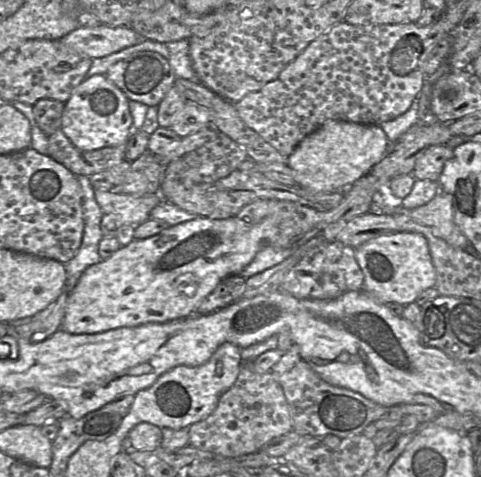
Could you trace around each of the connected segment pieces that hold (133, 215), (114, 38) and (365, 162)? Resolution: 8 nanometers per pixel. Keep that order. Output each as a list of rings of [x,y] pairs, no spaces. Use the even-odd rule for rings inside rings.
[[[94,189],[97,204],[104,214],[111,214],[122,224],[139,225],[150,219],[151,210],[162,200],[160,194],[132,196]]]
[[[80,26],[59,41],[91,59],[100,58],[118,52],[126,47],[138,44],[142,38],[128,26],[97,27]]]
[[[326,120],[297,145],[288,156],[287,165],[295,172],[297,184],[303,189],[312,193],[334,193],[346,190],[367,175],[371,168],[387,154],[390,144],[380,125]]]

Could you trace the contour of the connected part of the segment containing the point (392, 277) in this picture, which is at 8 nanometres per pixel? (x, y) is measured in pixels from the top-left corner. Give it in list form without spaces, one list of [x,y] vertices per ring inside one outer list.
[[[395,232],[355,248],[355,258],[364,275],[363,290],[378,301],[406,306],[421,292],[436,285],[436,271],[427,239],[418,233]]]

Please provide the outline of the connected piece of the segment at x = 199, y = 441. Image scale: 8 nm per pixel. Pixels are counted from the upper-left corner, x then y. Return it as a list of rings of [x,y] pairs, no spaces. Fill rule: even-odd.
[[[242,362],[235,383],[220,396],[215,410],[188,427],[188,445],[218,456],[234,458],[256,453],[270,440],[292,429],[288,402],[271,371],[256,373],[251,362]]]

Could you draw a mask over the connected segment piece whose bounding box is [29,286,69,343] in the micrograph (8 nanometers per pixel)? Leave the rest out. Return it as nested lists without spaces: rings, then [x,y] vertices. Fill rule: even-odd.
[[[65,286],[60,296],[51,302],[45,309],[32,316],[29,323],[29,342],[38,343],[46,340],[61,328],[65,315],[65,307],[68,299]]]

